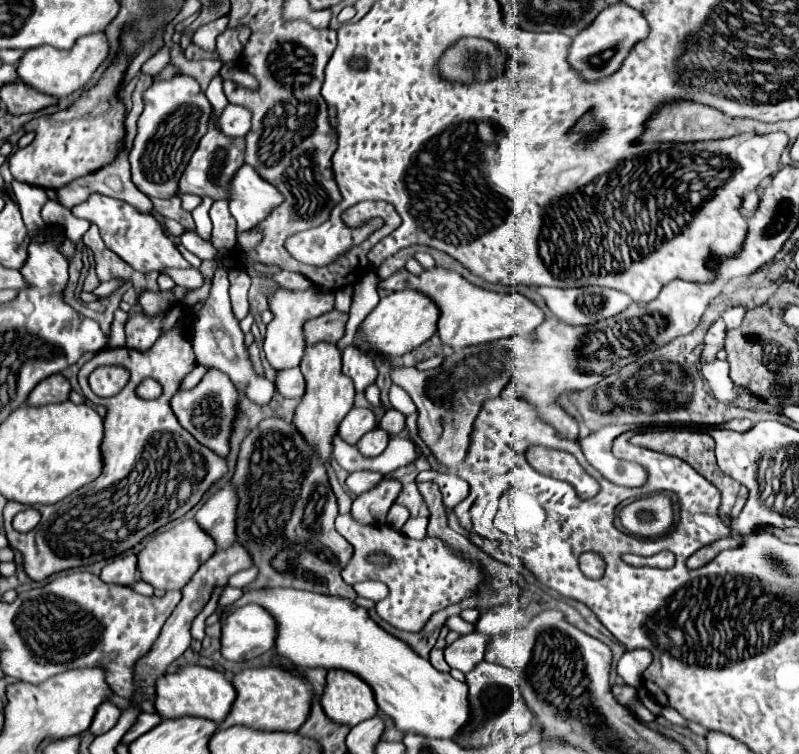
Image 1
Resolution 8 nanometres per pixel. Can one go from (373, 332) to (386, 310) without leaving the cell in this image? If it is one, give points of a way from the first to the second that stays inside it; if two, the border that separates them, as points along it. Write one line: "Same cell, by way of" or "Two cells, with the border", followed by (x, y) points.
Same cell, by way of (377, 333), (390, 315)

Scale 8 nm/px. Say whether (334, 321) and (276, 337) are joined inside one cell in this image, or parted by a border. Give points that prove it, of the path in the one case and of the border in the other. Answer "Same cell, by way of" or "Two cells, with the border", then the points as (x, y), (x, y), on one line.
Two cells, with the border (306, 347), (303, 323), (307, 319), (328, 313), (334, 308)

